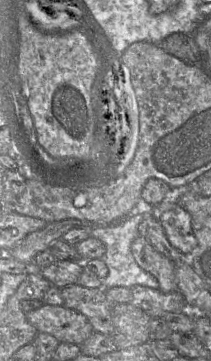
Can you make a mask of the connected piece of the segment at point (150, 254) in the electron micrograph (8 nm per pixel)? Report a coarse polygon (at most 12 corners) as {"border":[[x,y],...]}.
{"border":[[141,235],[131,251],[162,292],[177,290],[173,261]]}

